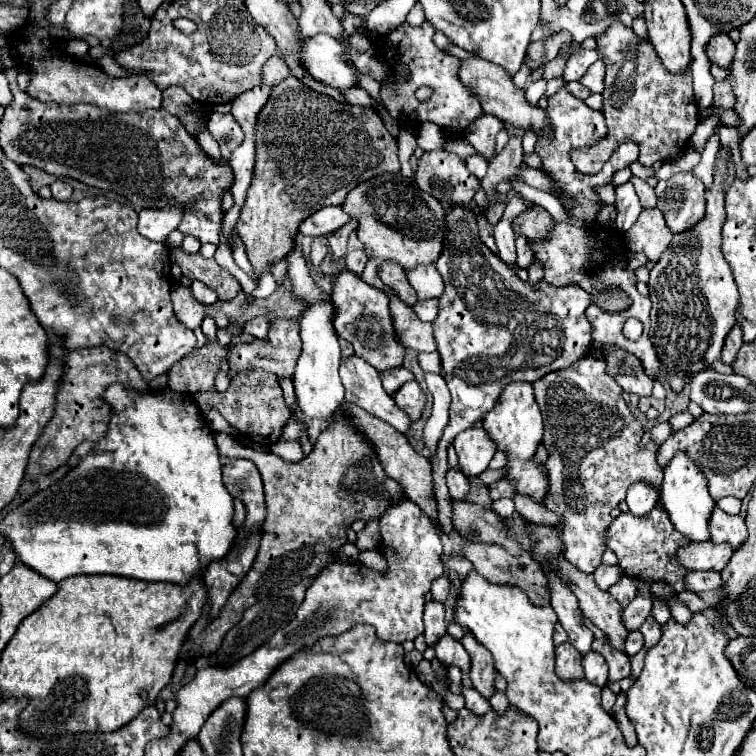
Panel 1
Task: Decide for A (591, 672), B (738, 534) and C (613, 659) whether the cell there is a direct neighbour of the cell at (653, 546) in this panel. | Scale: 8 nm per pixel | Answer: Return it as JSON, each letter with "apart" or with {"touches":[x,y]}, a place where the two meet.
{"A":"apart","B":"apart","C":"apart"}

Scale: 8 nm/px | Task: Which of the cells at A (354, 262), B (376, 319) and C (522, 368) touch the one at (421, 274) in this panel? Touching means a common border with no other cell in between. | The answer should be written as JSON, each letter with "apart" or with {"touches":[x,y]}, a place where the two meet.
{"A":"apart","B":"apart","C":{"touches":[442,279]}}

